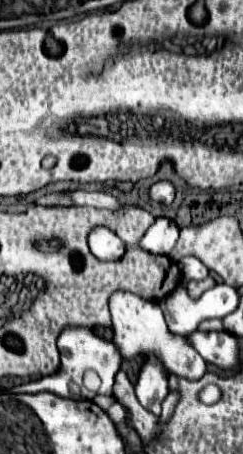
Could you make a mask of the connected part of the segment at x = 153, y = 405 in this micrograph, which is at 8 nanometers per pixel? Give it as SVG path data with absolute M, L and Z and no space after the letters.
M147 357L145 365L141 367L139 379L135 383L135 393L137 393L139 403L147 411L151 411L153 415L161 413L161 403L169 393L167 373L165 373L165 367L161 365L161 361L157 361L155 357Z

